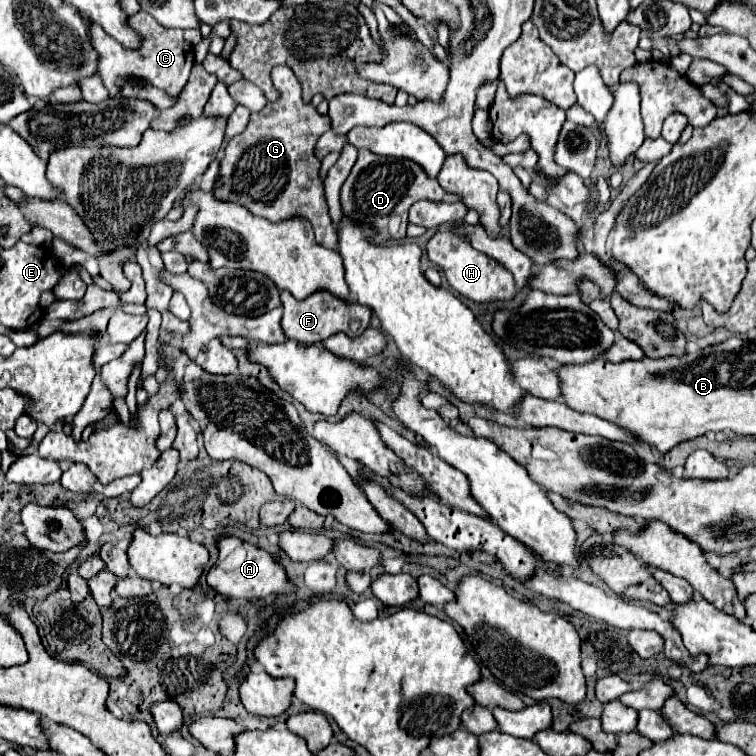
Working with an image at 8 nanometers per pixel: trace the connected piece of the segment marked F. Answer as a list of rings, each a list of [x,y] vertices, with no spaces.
[[[282,290],[280,300],[282,300],[282,308],[284,308],[282,330],[290,340],[296,340],[296,342],[314,344],[314,342],[326,340],[328,336],[332,336],[336,332],[344,332],[350,338],[356,338],[370,324],[370,314],[372,314],[370,308],[360,306],[358,302],[346,302],[328,290],[318,290],[304,300],[296,300],[292,294],[286,294],[286,290]]]

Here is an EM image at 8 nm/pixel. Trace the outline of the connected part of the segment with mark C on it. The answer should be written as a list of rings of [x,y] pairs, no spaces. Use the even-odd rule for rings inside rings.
[[[138,12],[128,18],[128,26],[140,36],[140,48],[124,48],[120,42],[116,42],[112,36],[108,36],[98,24],[88,22],[88,34],[90,44],[98,54],[98,76],[102,78],[104,86],[110,90],[112,96],[116,96],[120,84],[124,80],[144,80],[156,88],[166,90],[170,96],[178,96],[184,84],[188,82],[190,68],[194,64],[194,50],[184,40],[182,30],[170,30],[160,26],[152,16],[146,12]]]

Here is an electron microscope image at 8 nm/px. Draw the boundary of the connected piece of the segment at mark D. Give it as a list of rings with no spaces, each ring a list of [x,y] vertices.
[[[368,150],[358,152],[358,160],[346,178],[340,194],[342,212],[344,216],[374,226],[378,230],[376,242],[386,240],[402,240],[406,236],[408,226],[408,208],[418,200],[444,200],[444,202],[458,202],[460,196],[446,192],[436,178],[430,178],[422,166],[412,160],[402,158],[386,158],[376,156]]]

